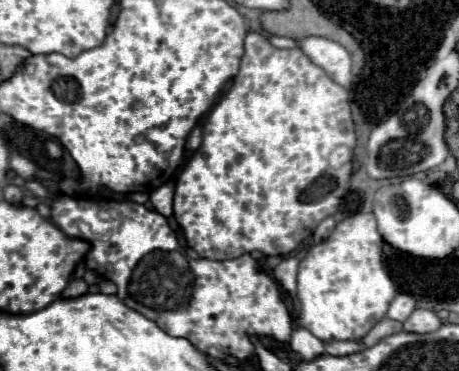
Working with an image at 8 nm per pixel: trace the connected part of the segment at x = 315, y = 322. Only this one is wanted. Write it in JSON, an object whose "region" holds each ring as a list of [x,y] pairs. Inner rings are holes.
{"region":[[[355,213],[335,225],[329,239],[311,247],[297,271],[297,299],[299,299],[299,327],[309,329],[321,341],[333,339],[361,339],[381,317],[385,317],[389,303],[397,295],[397,287],[390,277],[383,254],[383,237],[377,231],[373,213]]]}

